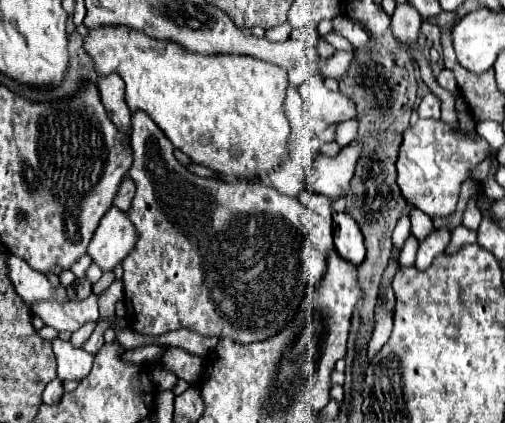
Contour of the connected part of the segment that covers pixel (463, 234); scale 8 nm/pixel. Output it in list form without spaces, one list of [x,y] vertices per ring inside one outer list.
[[[461,224],[452,231],[450,242],[444,252],[446,252],[446,254],[454,254],[462,246],[476,242],[477,242],[477,232],[468,229]]]

